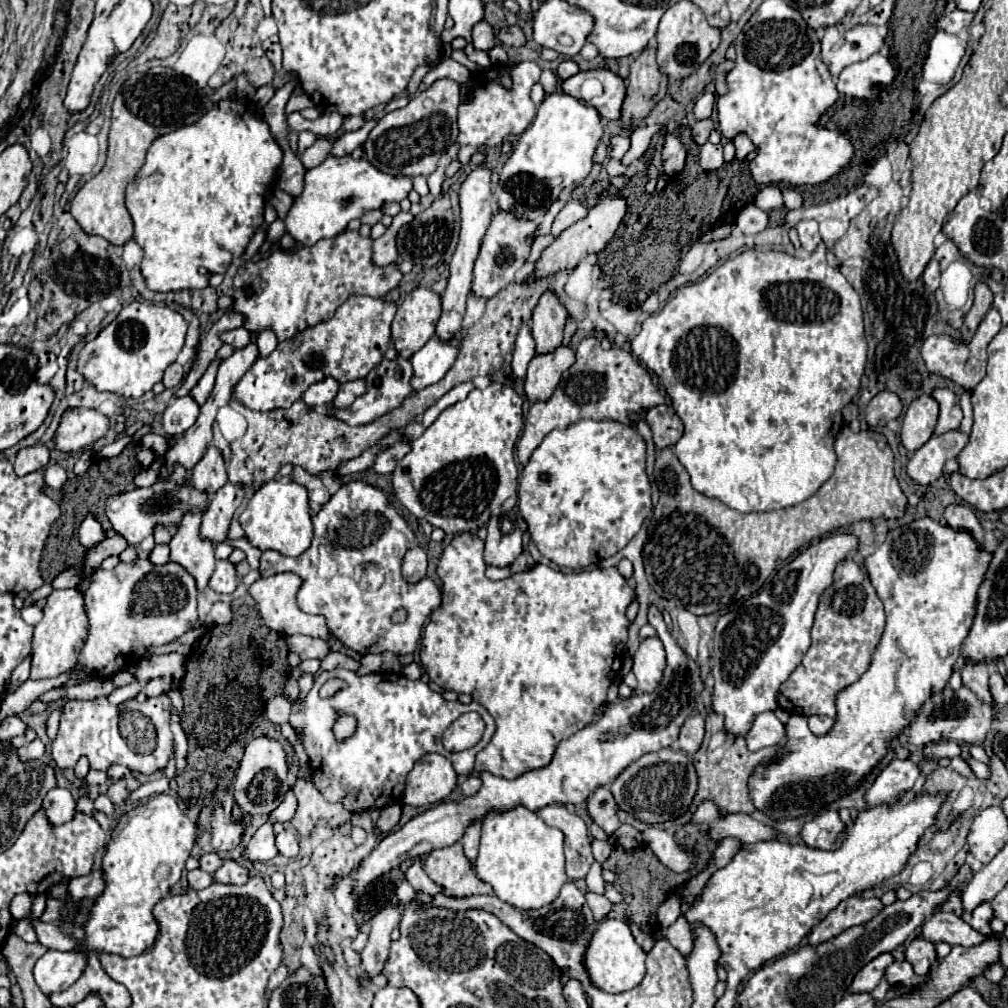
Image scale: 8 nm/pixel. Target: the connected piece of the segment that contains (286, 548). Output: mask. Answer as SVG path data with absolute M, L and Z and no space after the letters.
M268 481L250 497L246 509L240 513L240 523L246 531L246 539L260 551L272 549L282 555L298 557L310 547L312 541L312 519L308 507L308 493L302 485L288 481Z

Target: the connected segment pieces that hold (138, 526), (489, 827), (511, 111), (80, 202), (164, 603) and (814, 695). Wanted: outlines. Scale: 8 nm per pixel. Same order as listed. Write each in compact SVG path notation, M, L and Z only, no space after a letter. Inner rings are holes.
M180 463L172 465L170 475L166 479L158 477L158 481L154 485L146 487L146 489L136 487L128 493L120 493L120 495L114 495L114 497L106 499L106 515L112 523L112 527L130 545L140 545L140 541L144 541L146 537L150 537L154 533L156 525L178 527L186 513L204 513L206 509L208 509L208 493L198 491L192 485L190 473Z
M516 807L508 813L490 813L482 821L482 839L480 853L476 859L476 875L492 885L498 899L510 903L518 911L540 909L550 905L562 885L568 881L564 871L564 835L556 827L544 825L538 813L528 811L526 807Z
M522 61L510 71L512 89L504 89L502 85L488 81L488 79L484 85L484 81L480 79L480 83L472 91L472 99L466 105L460 105L460 109L458 109L460 135L456 141L460 145L494 147L494 145L500 145L502 141L506 141L510 135L524 133L524 129L528 129L528 125L534 121L534 115L536 115L536 105L530 99L530 87L534 83L538 83L540 73L542 73L542 69L538 63Z
M152 67L146 73L132 73L124 81L112 105L106 165L96 177L86 181L72 199L72 215L86 229L86 233L96 233L108 239L112 245L124 245L130 241L134 223L124 205L124 191L144 165L148 147L162 133L196 123L206 111L214 109L214 105L216 103L208 97L208 109L204 109L204 91L190 77L178 75L170 67Z
M136 559L134 563L118 563L112 571L94 571L92 583L84 595L88 637L80 649L72 679L112 677L144 659L150 647L178 639L192 629L198 619L196 597L196 581L176 563L156 567L148 559Z
M852 557L842 559L834 571L834 583L822 593L812 627L812 645L802 663L792 671L778 693L778 705L790 713L836 717L836 693L868 669L870 655L884 631L884 609L876 589ZM860 609L860 613L856 613Z

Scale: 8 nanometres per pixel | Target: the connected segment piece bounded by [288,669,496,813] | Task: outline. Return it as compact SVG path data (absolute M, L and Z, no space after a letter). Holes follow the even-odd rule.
M348 669L322 671L314 679L312 691L304 701L292 705L288 723L302 735L302 745L310 757L312 783L324 795L328 803L342 803L350 813L362 813L370 809L382 809L392 803L402 803L406 775L414 763L426 753L444 755L458 775L470 775L474 771L474 757L488 745L494 735L492 715L476 701L464 705L460 701L446 701L440 693L432 691L424 681L410 681L400 673L370 673L356 675ZM332 677L344 679L348 685L336 691L328 699L320 699L318 689ZM478 711L486 723L482 741L462 753L450 753L442 747L442 733L462 713ZM338 713L350 713L356 719L356 731L346 741L334 737L334 723Z

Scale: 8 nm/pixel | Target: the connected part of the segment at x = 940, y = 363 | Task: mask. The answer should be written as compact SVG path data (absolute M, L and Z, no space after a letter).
M990 309L986 313L986 317L982 319L978 331L974 333L974 337L972 337L972 341L968 345L964 345L960 341L954 341L948 335L928 337L928 341L924 341L924 347L922 347L922 357L926 361L928 371L930 373L938 373L942 377L948 377L954 383L962 385L966 391L972 391L984 379L984 375L986 375L986 347L988 347L988 343L994 339L994 335L1000 329L1002 329L1000 313L996 309Z

